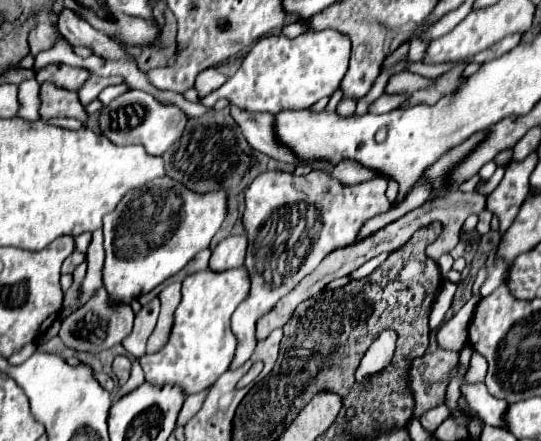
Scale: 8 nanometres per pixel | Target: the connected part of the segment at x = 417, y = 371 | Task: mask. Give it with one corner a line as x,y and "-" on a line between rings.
435,350
417,358
411,366
411,392
415,396
415,418
425,410
441,406
449,386
451,370
459,360
459,352

